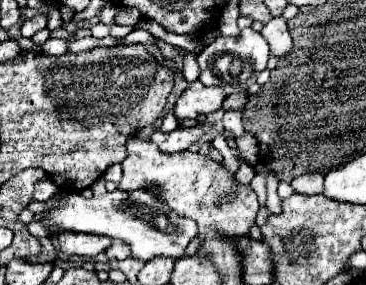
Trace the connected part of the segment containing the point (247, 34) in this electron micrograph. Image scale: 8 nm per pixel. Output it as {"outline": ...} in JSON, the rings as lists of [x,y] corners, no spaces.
{"outline":[[[244,28],[240,30],[236,38],[220,36],[214,42],[210,42],[208,46],[204,46],[204,50],[198,54],[198,64],[200,64],[199,80],[205,86],[223,86],[225,84],[210,70],[210,60],[216,54],[230,54],[234,58],[246,58],[252,64],[254,72],[258,74],[266,68],[266,62],[268,62],[268,42],[262,38],[262,34],[254,32],[252,28]]]}

